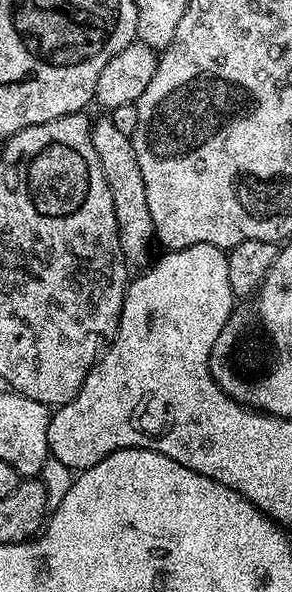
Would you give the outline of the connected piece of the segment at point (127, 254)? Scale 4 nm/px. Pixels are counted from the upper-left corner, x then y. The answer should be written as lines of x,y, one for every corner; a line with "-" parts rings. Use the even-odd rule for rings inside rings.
109,118
96,119
92,123
91,137
97,158
101,158
101,170
105,170
105,182
109,182
109,194
113,194
123,256
128,265
146,265
152,259
151,244
155,240
155,227
153,214
149,214
149,198
145,198
145,178
141,178
141,166
137,166
137,154
133,150
131,137
121,134
121,130
117,130

